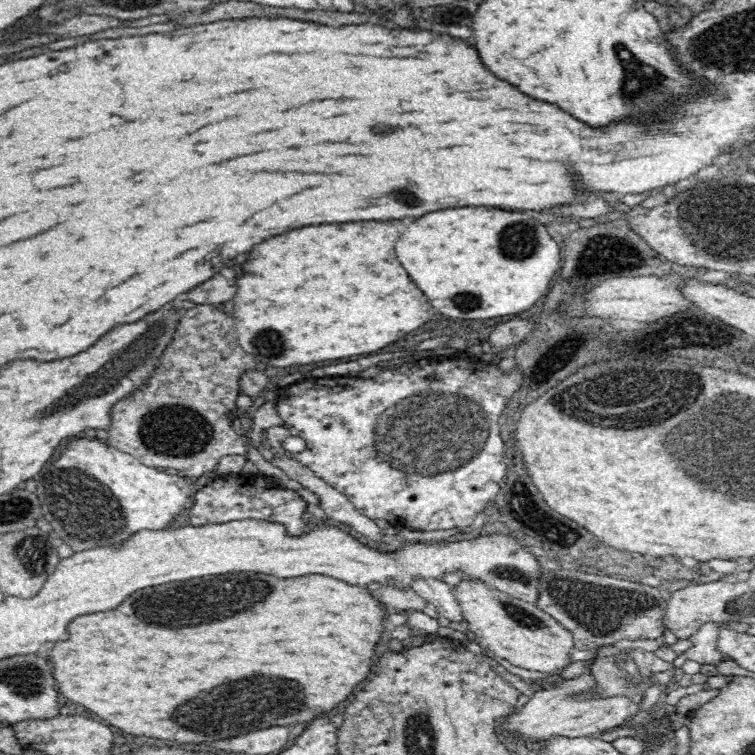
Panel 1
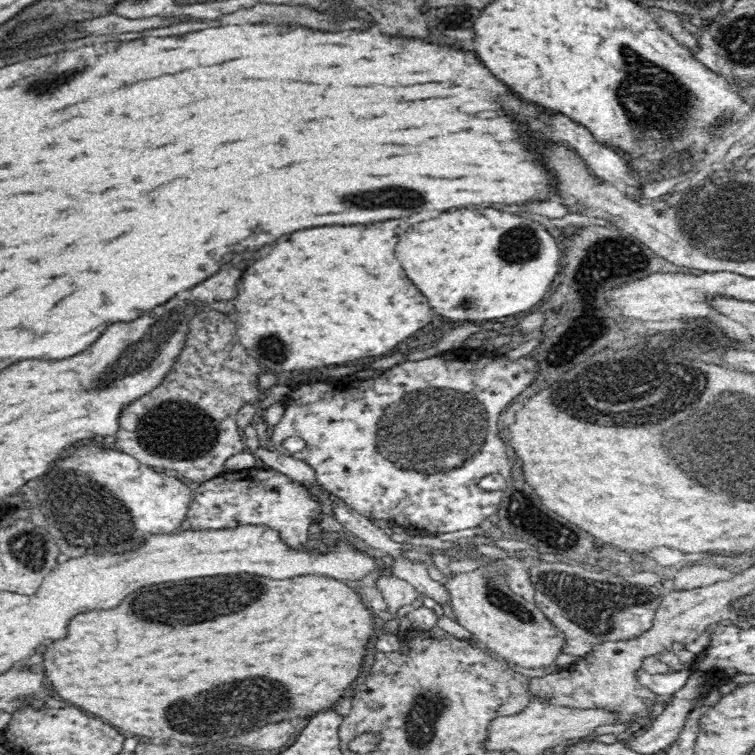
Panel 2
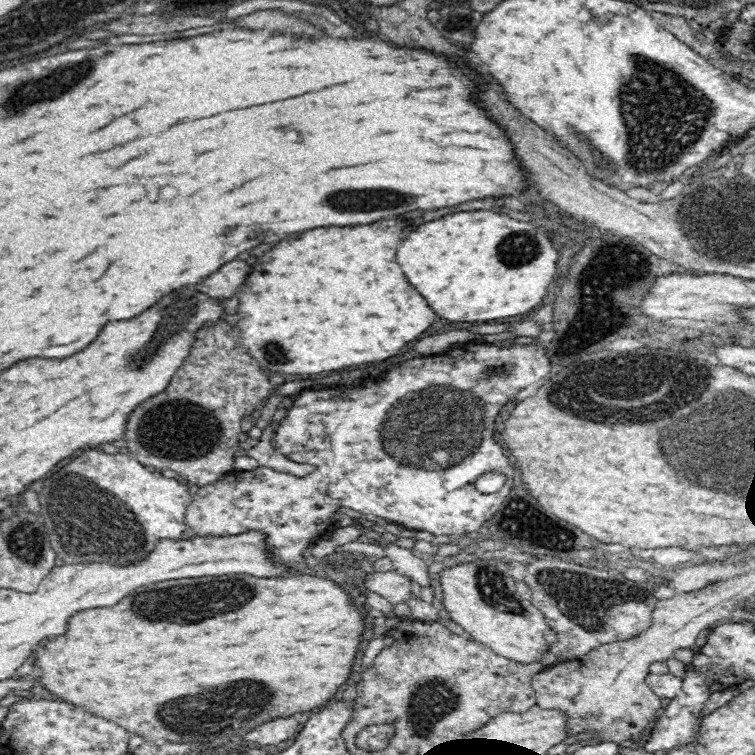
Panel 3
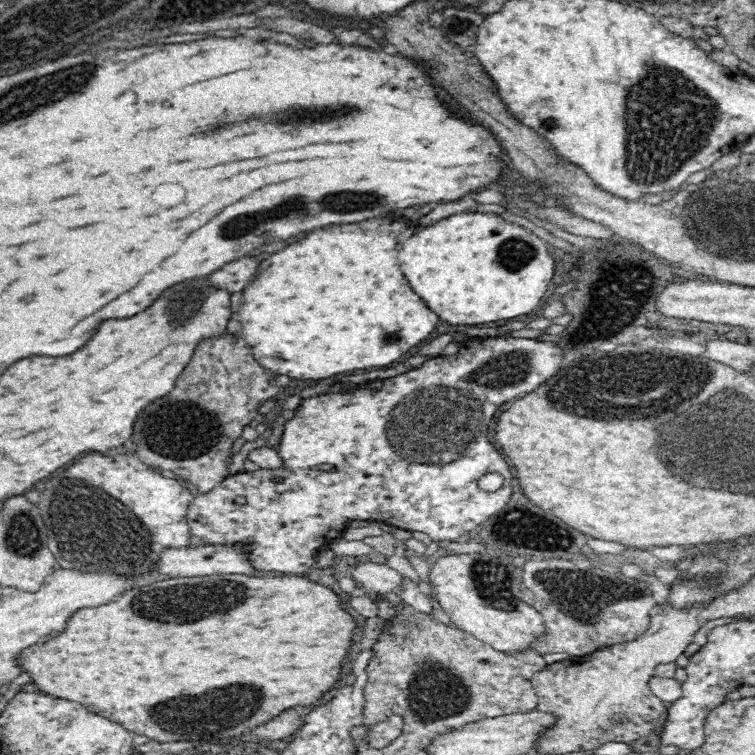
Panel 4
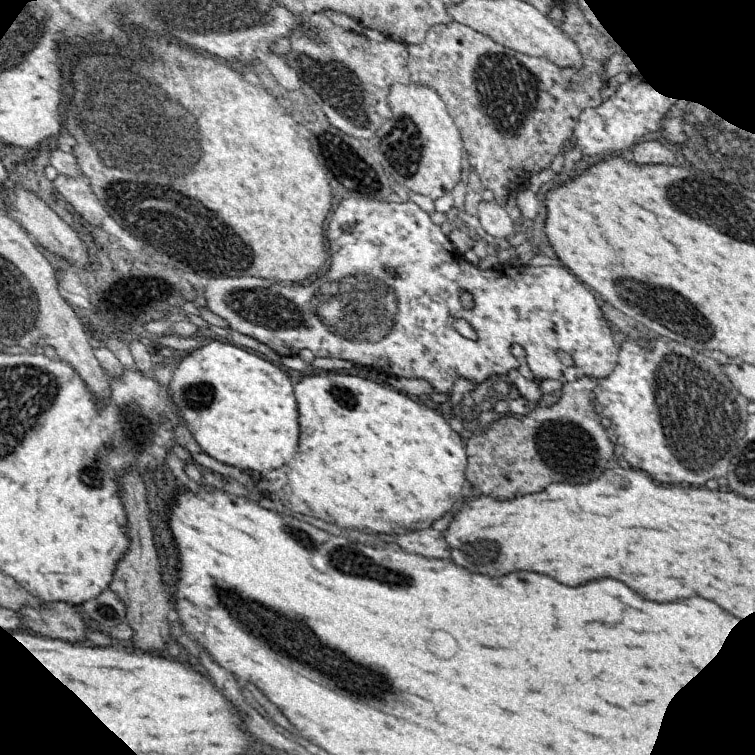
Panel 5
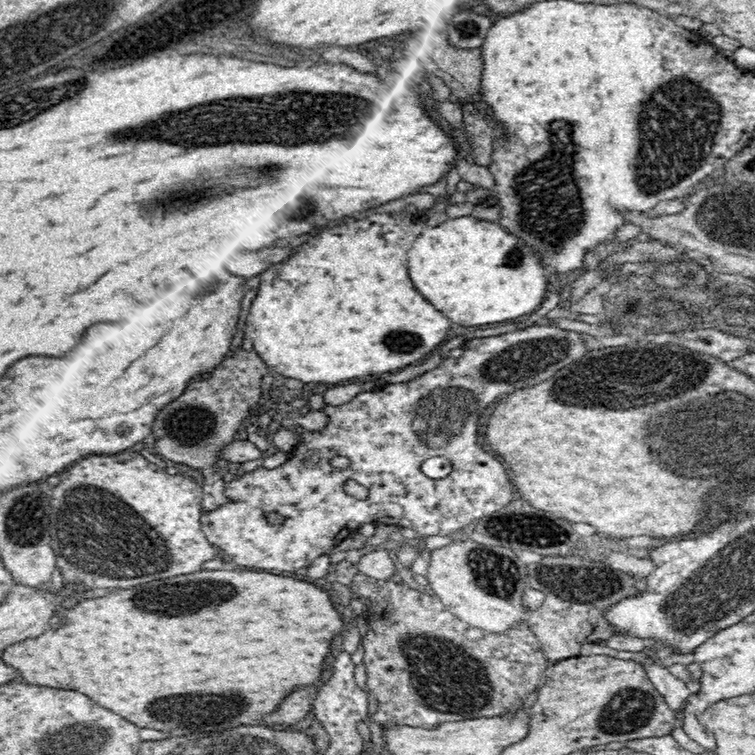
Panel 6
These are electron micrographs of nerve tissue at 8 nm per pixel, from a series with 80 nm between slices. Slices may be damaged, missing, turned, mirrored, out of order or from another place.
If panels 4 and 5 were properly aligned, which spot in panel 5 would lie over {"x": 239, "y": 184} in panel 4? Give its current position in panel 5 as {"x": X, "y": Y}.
{"x": 377, "y": 615}

